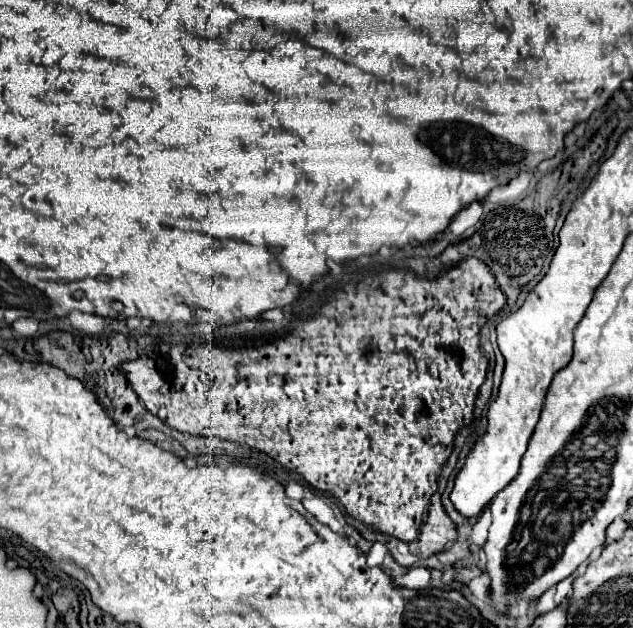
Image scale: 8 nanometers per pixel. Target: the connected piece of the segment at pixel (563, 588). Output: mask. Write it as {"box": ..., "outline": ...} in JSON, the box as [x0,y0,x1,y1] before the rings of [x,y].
{"box":[554,575,575,605],"outline":[[[573,575],[567,577],[556,585],[556,594],[554,601],[556,605],[560,605],[564,602],[567,595],[572,592],[572,585],[575,577]]]}

